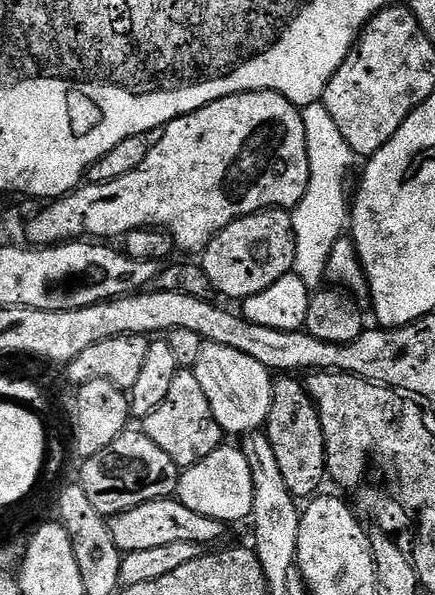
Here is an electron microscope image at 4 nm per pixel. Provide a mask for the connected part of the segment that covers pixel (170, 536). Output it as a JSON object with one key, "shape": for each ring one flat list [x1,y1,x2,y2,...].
{"shape":[[158,499,145,505,137,505,120,515,110,516,113,541,119,552,136,551,137,549,153,549,157,545,170,545,176,541,193,541,200,545,215,543,227,535,228,524,213,517,202,516,187,509,178,499]]}

